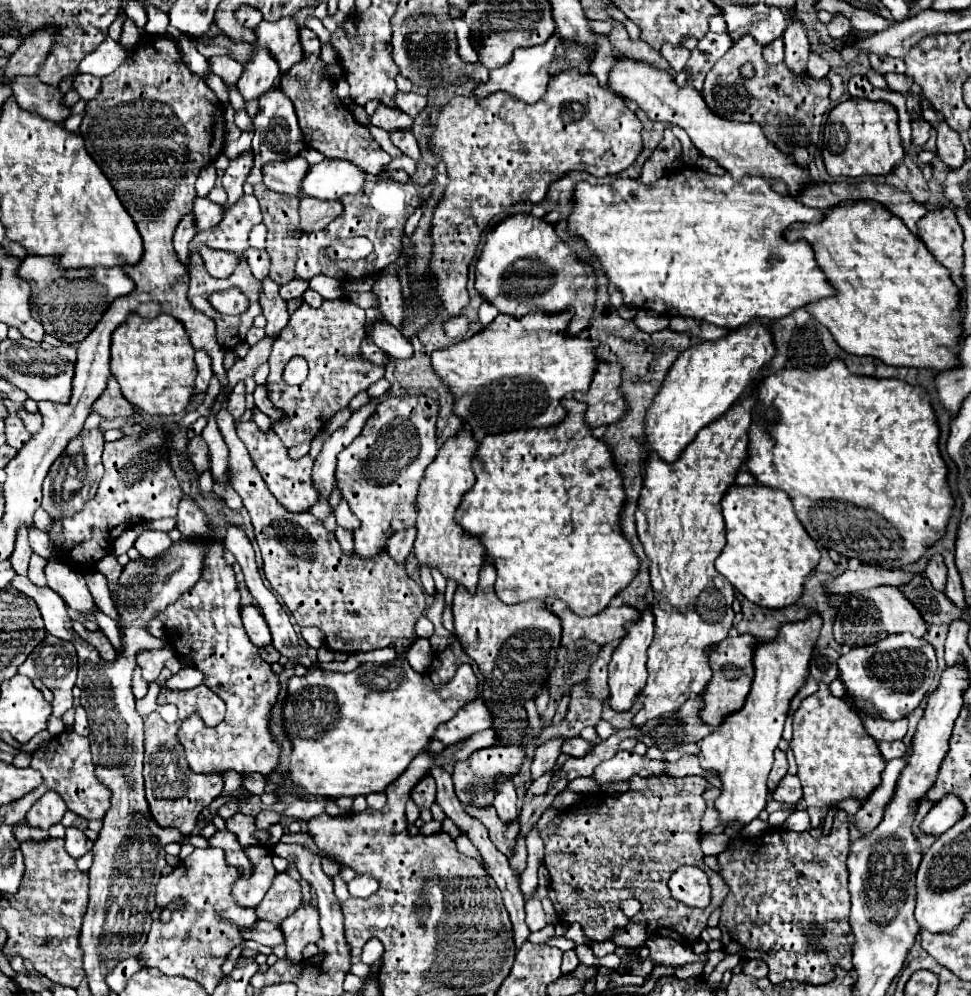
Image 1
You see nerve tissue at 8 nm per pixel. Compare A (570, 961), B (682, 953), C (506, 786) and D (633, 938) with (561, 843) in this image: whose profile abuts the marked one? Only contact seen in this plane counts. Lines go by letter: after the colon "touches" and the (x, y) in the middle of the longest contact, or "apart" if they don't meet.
A: apart
B: touches (671, 938)
C: apart
D: touches (634, 922)

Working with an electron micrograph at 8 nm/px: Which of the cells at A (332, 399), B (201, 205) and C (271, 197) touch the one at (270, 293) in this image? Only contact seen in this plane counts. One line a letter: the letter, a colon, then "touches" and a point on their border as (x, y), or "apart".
A: touches (284, 327)
B: apart
C: touches (274, 281)

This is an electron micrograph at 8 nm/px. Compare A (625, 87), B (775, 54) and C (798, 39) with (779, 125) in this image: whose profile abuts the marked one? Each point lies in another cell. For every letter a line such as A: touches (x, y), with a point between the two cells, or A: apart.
A: touches (757, 125)
B: touches (766, 61)
C: touches (790, 70)

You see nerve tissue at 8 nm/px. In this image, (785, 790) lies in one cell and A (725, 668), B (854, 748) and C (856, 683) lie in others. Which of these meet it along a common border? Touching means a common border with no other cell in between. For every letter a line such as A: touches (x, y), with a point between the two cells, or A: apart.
A: apart
B: touches (801, 786)
C: apart

